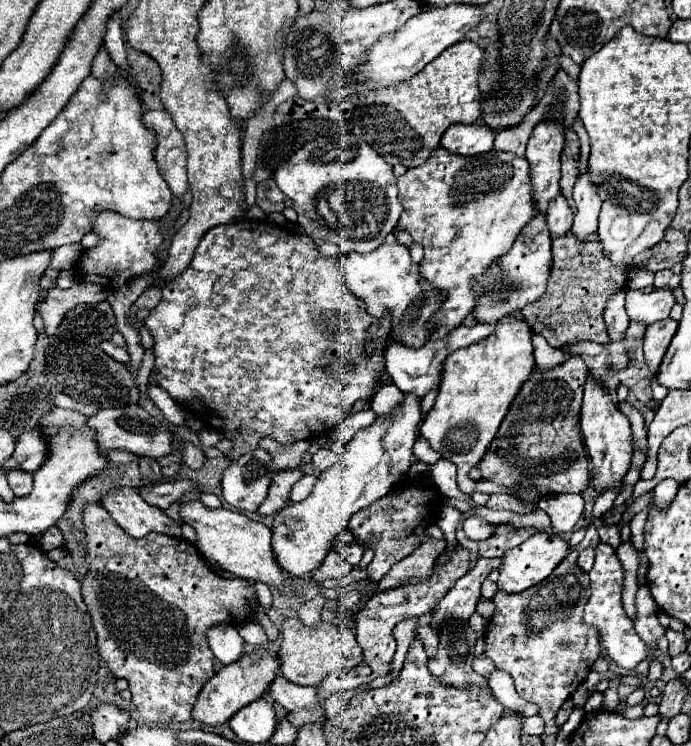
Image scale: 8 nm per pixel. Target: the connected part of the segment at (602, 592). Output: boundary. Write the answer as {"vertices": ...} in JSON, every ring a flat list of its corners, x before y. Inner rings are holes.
{"vertices":[[600,543,596,547,596,563,592,567,590,575,590,599,584,607,584,615,582,621,586,625,594,625,598,627,600,633,600,647,602,651,622,669,634,669,640,661,646,659,646,645,642,643,642,639,638,637,638,633,634,631,632,619,626,615,624,607,622,607,622,585,624,585,624,567,616,555,616,549,612,549,606,543]]}

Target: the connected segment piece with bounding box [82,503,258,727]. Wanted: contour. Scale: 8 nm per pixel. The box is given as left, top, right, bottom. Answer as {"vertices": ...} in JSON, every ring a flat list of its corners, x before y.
{"vertices":[[84,505,82,509,82,523,84,523,84,533,86,533,86,557,90,563,88,573,82,579,82,597,88,605,90,617,92,617,92,625,98,633,98,649,100,649,100,657,106,663,108,671,116,677,116,679,126,679,130,685,130,693,132,693,132,705,136,707,136,713,146,721,146,723,154,723,160,727,168,727,174,723,186,723,190,721,190,711,192,705,200,693,200,689,204,687,204,683,216,673,214,671,214,653,210,651,208,645,208,629,212,629,214,625,242,625,246,621,252,619,252,605,258,599,254,583,248,579,224,579,220,577,216,571,212,571,206,563,206,559,200,555,200,551,196,549,196,545,192,545,190,541,186,541,184,537,168,537,168,535,158,535,158,533,148,533,146,537,134,539,128,537,128,533,124,533,108,515,108,511,100,505]]}

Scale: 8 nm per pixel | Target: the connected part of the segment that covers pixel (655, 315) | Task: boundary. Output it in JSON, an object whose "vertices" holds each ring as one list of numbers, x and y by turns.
{"vertices":[[654,289,652,293,628,291,626,293,626,311,632,323,644,323,646,327,662,321,670,315,674,297,670,289]]}

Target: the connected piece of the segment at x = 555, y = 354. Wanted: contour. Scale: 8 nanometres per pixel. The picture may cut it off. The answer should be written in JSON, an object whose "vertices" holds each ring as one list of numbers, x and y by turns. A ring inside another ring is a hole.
{"vertices":[[532,331,532,343,534,343,534,357,536,357,536,365,540,367,554,367,558,363,562,363,566,359,566,353,554,349,548,345,548,341,544,341,544,337,540,337,538,333]]}

